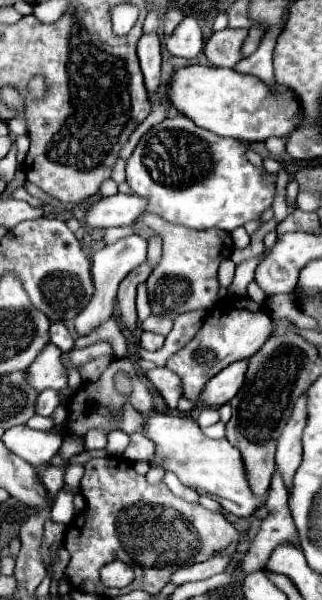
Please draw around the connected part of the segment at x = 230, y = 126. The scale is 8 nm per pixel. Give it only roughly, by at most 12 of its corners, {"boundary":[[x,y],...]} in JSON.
{"boundary":[[218,67],[174,71],[166,101],[244,143],[302,119],[290,89]]}

